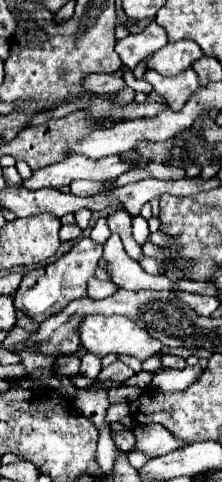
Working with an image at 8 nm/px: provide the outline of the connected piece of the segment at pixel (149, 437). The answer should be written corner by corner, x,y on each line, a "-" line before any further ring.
149,424
149,426
135,426
135,452
145,454
147,458
157,458
163,454
169,454
177,448
183,448
185,444
179,442
175,436
171,436
169,430
165,430
159,424

